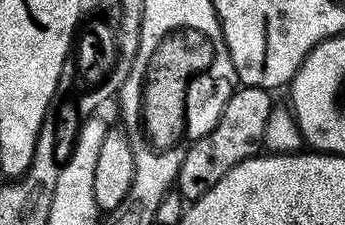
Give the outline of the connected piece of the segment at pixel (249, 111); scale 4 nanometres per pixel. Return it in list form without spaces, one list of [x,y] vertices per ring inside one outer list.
[[[239,86],[236,89],[236,92],[221,104],[219,120],[213,130],[193,142],[181,162],[179,172],[175,175],[174,187],[184,201],[194,202],[209,194],[209,190],[213,190],[213,186],[217,186],[217,182],[221,182],[221,178],[225,178],[225,174],[233,170],[233,166],[245,162],[260,151],[265,122],[269,122],[273,107],[272,93],[266,88]]]

